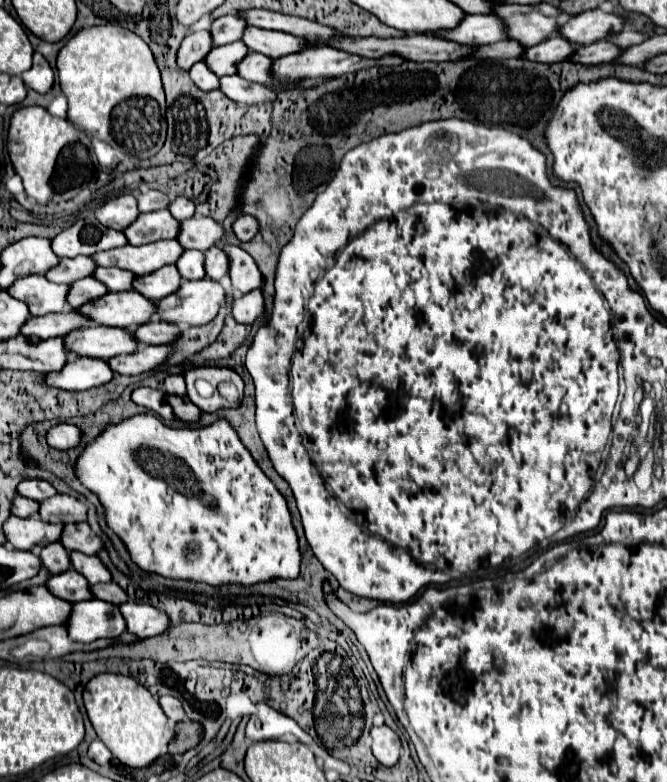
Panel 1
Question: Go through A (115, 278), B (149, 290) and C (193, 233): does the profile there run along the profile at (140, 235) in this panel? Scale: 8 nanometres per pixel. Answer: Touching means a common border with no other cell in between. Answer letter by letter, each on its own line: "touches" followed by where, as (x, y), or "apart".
A: apart
B: apart
C: touches (178, 230)

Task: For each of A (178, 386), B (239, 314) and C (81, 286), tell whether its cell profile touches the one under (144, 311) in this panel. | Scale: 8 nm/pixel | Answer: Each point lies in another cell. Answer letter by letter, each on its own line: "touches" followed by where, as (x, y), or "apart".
A: apart
B: apart
C: touches (92, 299)

